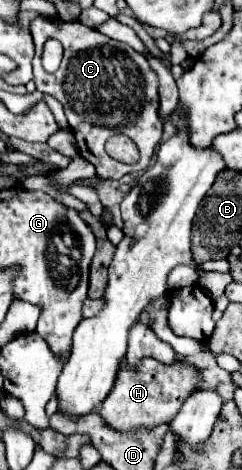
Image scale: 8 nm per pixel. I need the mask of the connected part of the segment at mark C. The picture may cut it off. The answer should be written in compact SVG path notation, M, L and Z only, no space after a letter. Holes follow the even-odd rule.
M38 17L32 21L30 31L35 46L36 89L40 93L56 97L62 103L80 155L90 161L96 167L98 177L104 179L120 179L126 173L144 171L150 165L154 147L162 137L162 119L158 113L158 77L152 71L148 59L134 51L130 45L114 41L98 29L92 29L80 21L54 25ZM49 38L58 39L64 45L64 59L56 73L46 73L41 63L43 46ZM116 133L124 133L132 141L136 141L140 149L140 161L136 165L120 163L104 151L104 143Z

